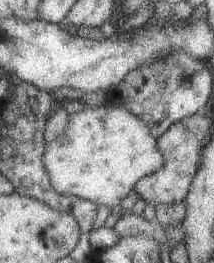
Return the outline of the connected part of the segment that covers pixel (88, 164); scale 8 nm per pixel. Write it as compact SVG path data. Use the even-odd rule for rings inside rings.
M108 103L85 105L79 112L69 115L67 128L61 136L48 143L43 154L43 164L49 173L51 184L59 194L75 195L95 202L99 207L109 208L120 205L141 178L161 170L163 161L163 154L157 150L157 139L145 122L128 110Z

